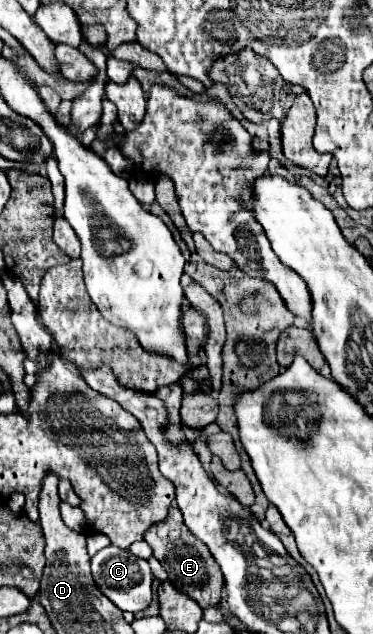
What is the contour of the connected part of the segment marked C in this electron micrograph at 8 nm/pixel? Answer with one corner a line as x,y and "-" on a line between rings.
108,545
104,551
98,551
90,559
90,565
92,565
92,575
94,575
94,581
96,581
98,589
118,609
136,613
136,611
142,611
142,609
146,609
150,605
150,601
152,601
152,579
154,577
152,577
152,571
150,571
150,567
148,567
148,563
144,559
134,557
126,549

